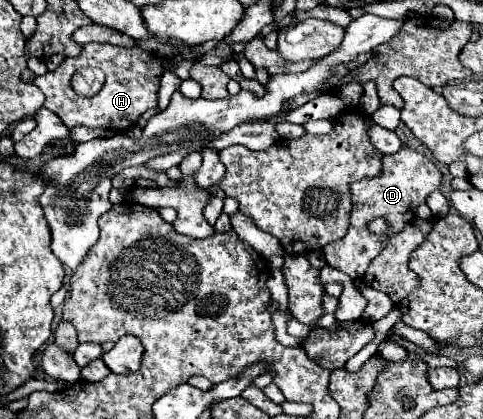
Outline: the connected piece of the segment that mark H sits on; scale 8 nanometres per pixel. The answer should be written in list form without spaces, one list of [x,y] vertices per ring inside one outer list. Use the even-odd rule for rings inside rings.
[[[91,43],[85,45],[79,57],[65,59],[53,73],[45,73],[41,77],[35,77],[35,85],[45,95],[45,107],[67,125],[67,127],[103,127],[103,129],[125,129],[135,125],[139,115],[143,115],[147,109],[157,107],[157,91],[159,81],[163,75],[161,61],[139,49],[139,47],[113,47],[109,43]],[[73,65],[87,65],[87,67],[99,67],[105,73],[105,83],[99,93],[93,97],[77,95],[71,87],[73,77]]]

